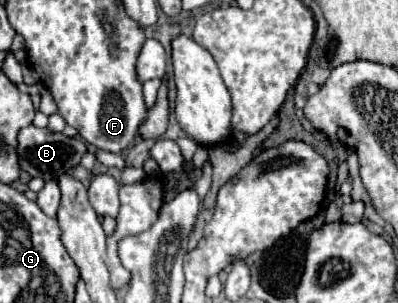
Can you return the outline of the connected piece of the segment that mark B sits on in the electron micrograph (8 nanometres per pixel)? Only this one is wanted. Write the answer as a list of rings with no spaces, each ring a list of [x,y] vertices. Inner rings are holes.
[[[28,125],[18,133],[16,153],[18,153],[20,169],[26,171],[30,177],[42,177],[44,181],[56,179],[62,173],[70,173],[72,167],[80,163],[84,151],[86,151],[86,143],[80,137],[66,137],[62,133],[38,129],[34,125]]]

